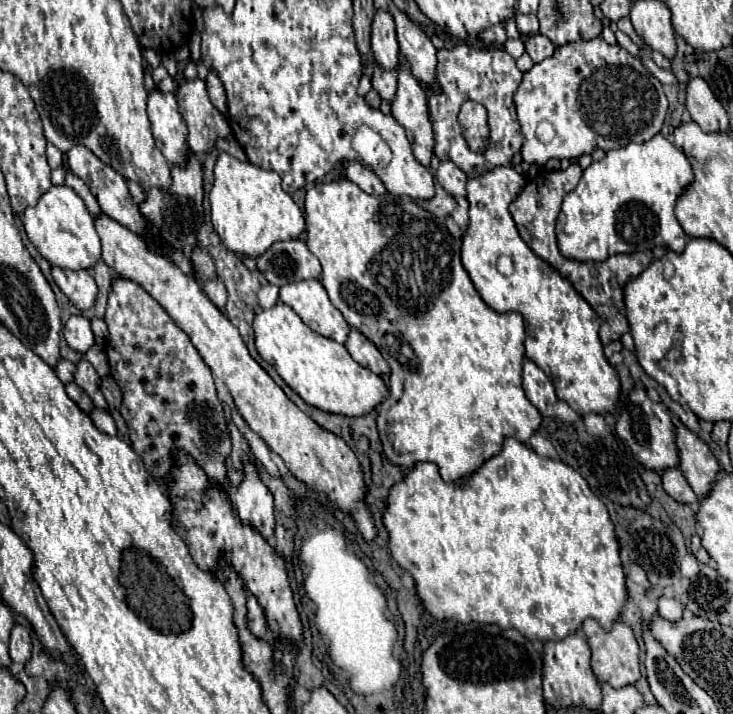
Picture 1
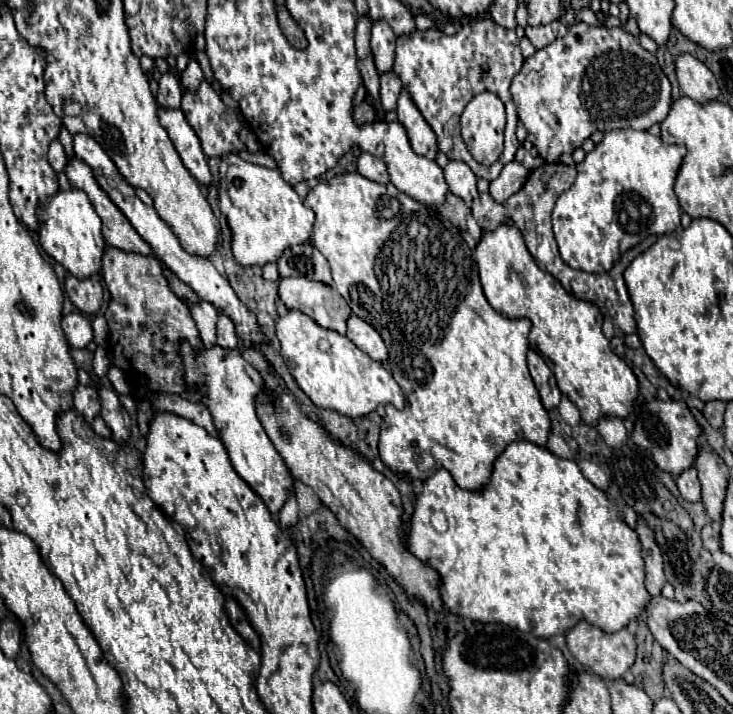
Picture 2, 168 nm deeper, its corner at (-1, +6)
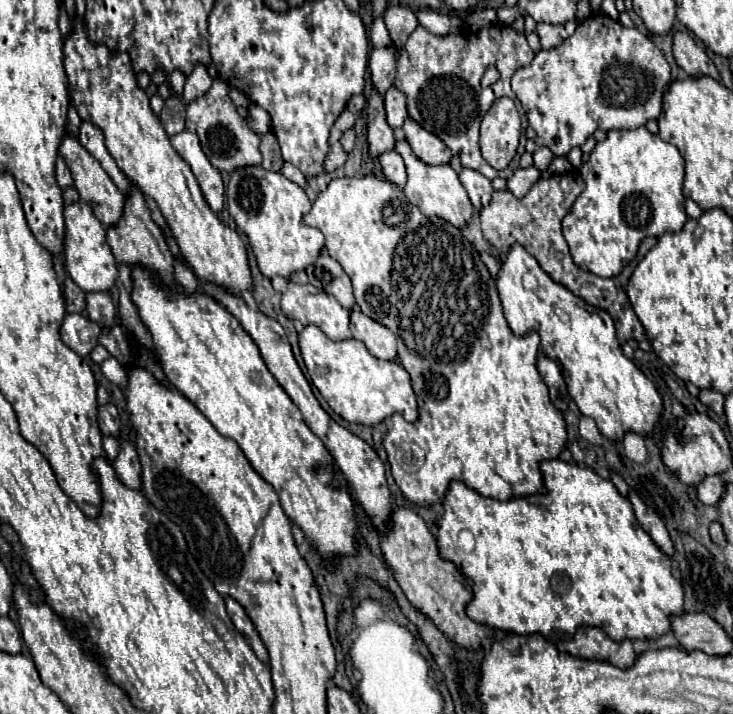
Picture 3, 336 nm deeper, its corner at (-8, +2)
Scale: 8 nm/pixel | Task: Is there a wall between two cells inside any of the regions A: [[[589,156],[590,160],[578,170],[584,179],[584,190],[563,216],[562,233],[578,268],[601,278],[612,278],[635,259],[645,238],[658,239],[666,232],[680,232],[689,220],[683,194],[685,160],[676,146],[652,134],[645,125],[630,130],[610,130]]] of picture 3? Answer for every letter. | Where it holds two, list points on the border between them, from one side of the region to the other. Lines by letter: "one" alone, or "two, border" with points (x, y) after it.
A: one

